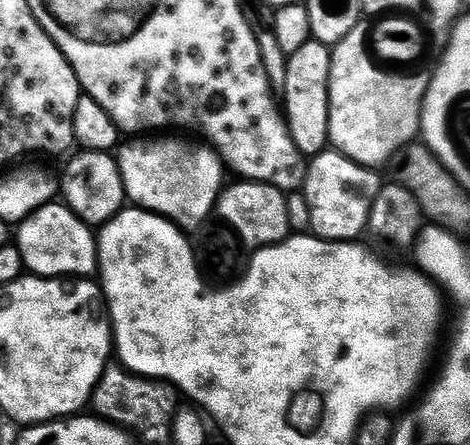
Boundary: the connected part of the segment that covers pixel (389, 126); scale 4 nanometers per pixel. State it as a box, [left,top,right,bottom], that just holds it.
[329,24,431,168]

